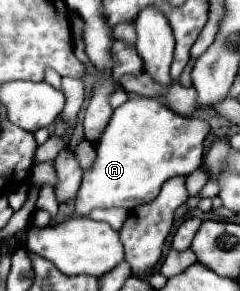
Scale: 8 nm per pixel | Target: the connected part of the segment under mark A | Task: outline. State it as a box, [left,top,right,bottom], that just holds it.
[75,98,211,216]

